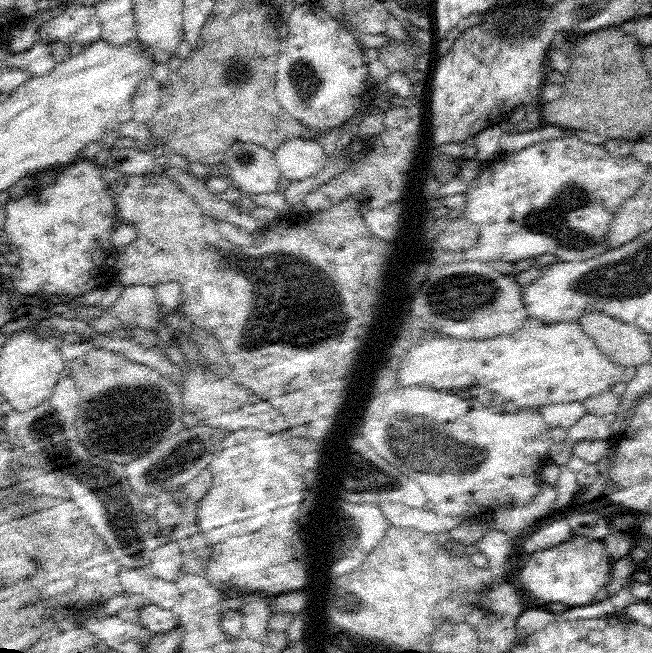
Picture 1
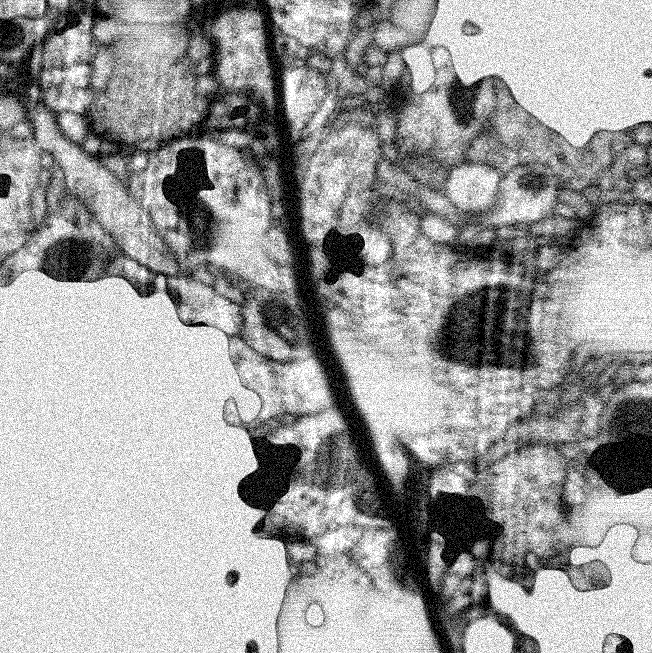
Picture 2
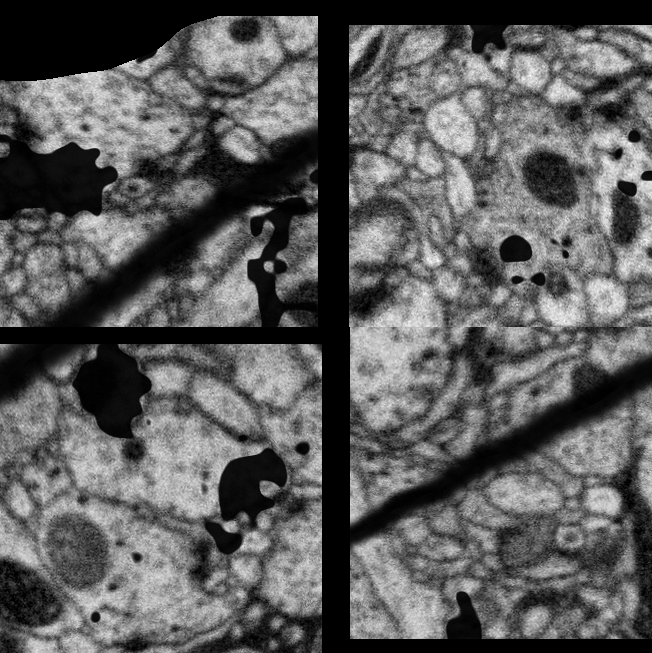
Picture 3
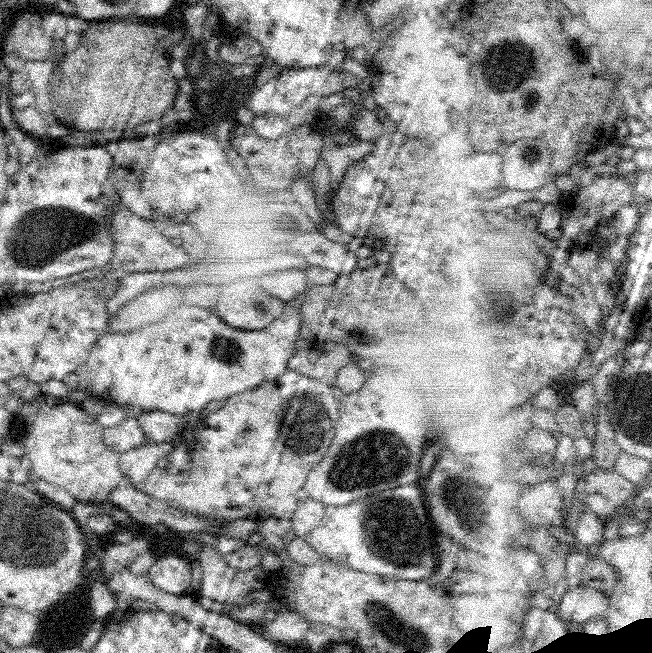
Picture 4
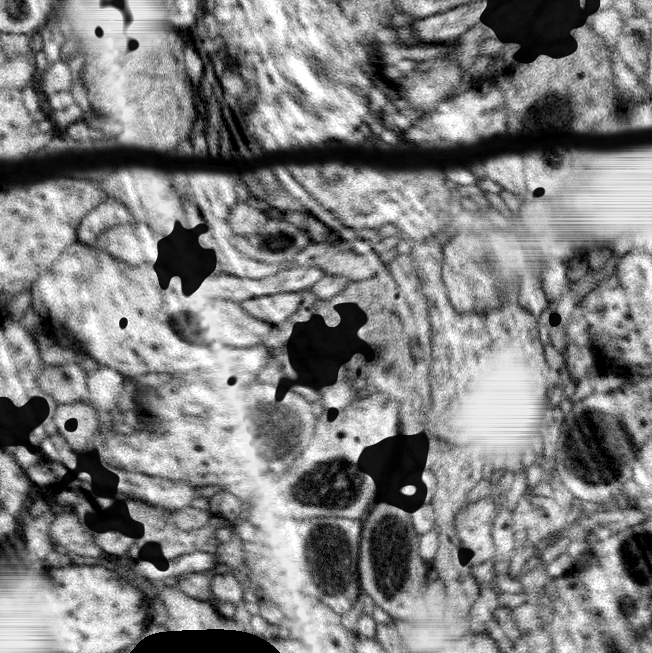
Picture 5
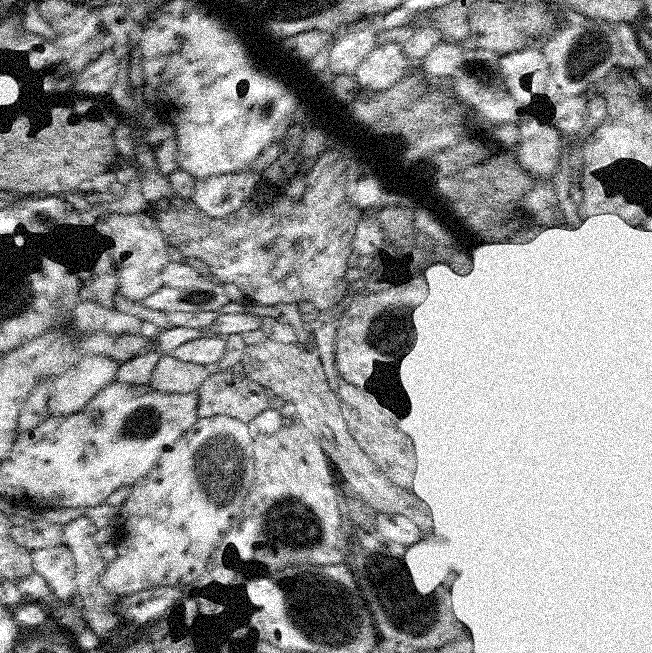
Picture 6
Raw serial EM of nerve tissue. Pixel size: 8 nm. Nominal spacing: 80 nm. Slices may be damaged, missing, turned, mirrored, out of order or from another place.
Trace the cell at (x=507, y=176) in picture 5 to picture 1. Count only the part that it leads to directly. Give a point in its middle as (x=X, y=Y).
(x=301, y=158)

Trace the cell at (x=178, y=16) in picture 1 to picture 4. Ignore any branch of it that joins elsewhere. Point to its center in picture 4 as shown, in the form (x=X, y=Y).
(x=603, y=0)

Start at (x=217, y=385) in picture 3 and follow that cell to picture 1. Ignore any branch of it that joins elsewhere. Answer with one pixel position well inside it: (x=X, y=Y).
(x=626, y=346)

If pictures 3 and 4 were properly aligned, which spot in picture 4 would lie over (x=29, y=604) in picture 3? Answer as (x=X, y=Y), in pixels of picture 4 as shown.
(x=354, y=471)

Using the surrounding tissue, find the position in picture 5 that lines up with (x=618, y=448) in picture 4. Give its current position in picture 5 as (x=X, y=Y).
(x=553, y=485)

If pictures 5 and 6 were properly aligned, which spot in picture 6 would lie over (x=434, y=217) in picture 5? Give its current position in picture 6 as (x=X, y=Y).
(x=338, y=302)

